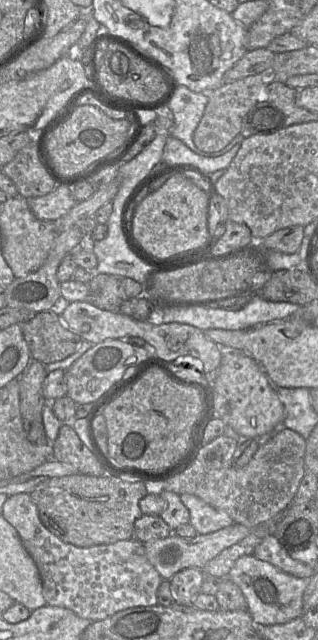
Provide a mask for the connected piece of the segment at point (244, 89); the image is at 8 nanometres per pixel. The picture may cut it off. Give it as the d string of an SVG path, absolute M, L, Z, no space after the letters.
M253 75L231 83L222 84L213 91L199 92L208 94L208 103L194 131L194 144L206 152L216 152L228 146L241 133L245 116L263 98L266 84L267 77L265 75Z

